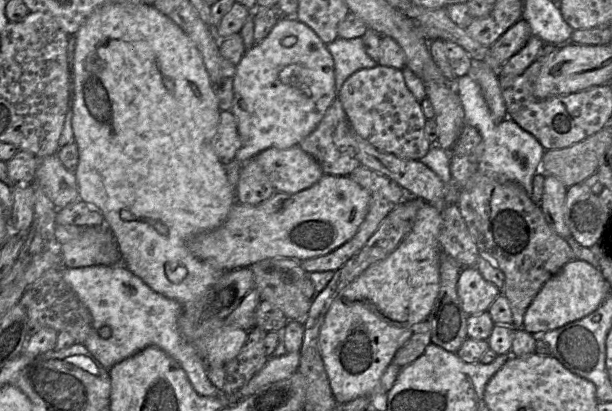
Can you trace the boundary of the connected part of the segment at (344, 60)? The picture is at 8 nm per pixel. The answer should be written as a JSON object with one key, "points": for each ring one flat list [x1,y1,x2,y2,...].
{"points":[[362,37,352,39,337,38,326,44,334,61,336,96,345,80,358,70,373,68,377,64,364,49]]}

